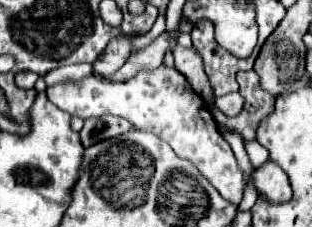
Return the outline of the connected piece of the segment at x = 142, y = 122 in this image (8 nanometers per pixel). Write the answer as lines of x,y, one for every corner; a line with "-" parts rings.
159,66
155,70
141,70
137,76
125,82
109,82
93,74
81,82
49,86
45,94
53,104
63,108
71,116
79,116
85,120
91,116
113,114
127,118
141,132
149,130
151,134
165,140
177,156
191,160
201,170
201,174
217,188
217,192
233,204
241,202
247,182
253,182
257,196
265,198
267,202
279,204
291,198
289,180
277,164
265,162
259,168
253,168
249,178
241,172
231,146
217,130
215,118
211,116
211,112
207,112
201,96
193,92
191,84
185,80
185,76
181,76
181,72
177,72
177,68

